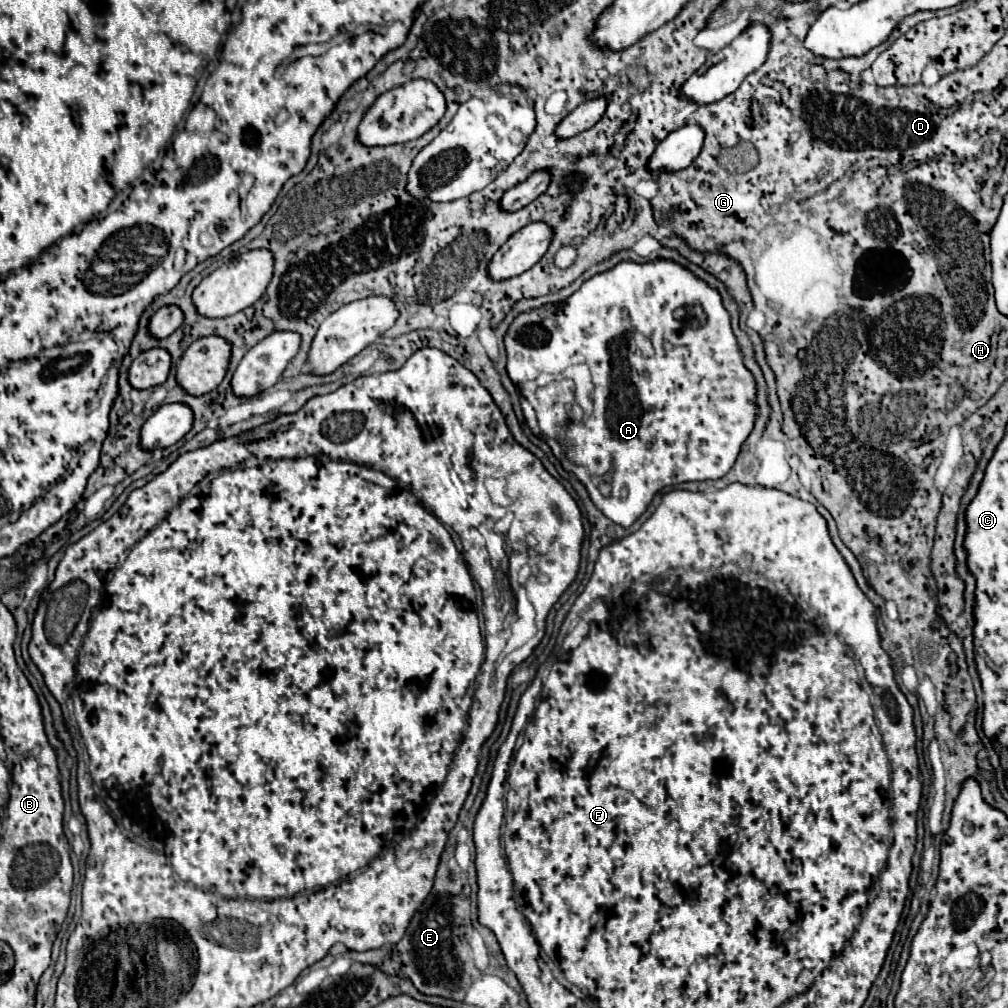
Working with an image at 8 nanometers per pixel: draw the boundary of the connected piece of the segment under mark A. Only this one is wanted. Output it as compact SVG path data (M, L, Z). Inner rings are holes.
M654 260L654 262L646 262L646 264L620 262L616 268L604 272L604 274L596 274L590 280L586 280L582 284L582 288L566 300L566 304L548 304L548 306L542 306L538 310L528 312L528 314L520 314L512 322L512 326L508 328L508 332L504 336L504 342L506 342L506 354L508 354L506 370L508 370L508 376L514 382L514 386L522 386L524 382L534 380L540 372L564 372L572 364L588 364L590 374L592 374L592 382L594 382L594 392L592 392L594 412L588 418L584 418L580 406L568 404L568 402L572 402L572 394L570 392L556 392L556 382L550 384L550 386L544 386L544 388L536 388L536 390L520 390L518 392L520 394L520 404L522 404L522 412L524 412L524 418L526 418L528 428L538 438L544 438L548 442L548 446L552 448L554 456L560 462L566 462L566 468L570 472L574 472L576 478L586 486L586 490L588 490L592 502L596 504L596 508L602 510L602 514L606 514L612 522L616 522L616 524L620 524L624 528L630 528L632 526L632 522L648 508L648 504L652 502L654 494L660 492L664 486L674 486L674 484L690 482L690 480L716 480L716 478L722 478L732 468L732 464L734 464L734 460L736 460L736 456L740 452L742 442L748 438L748 434L752 430L754 416L756 416L756 404L754 404L756 386L754 386L752 374L742 364L742 354L740 354L738 342L736 342L736 338L734 338L734 334L730 330L730 316L728 316L728 312L722 306L720 294L716 290L712 290L706 282L698 280L688 270L684 270L682 266L678 266L678 264L670 262L670 260ZM622 310L628 312L626 318L622 316ZM674 312L688 312L688 320L686 322L684 320L678 320L674 316ZM636 332L644 334L652 342L652 346L656 350L656 356L654 358L644 358L642 352L640 352L640 348L638 346L632 346L632 340L634 340L634 334ZM610 468L614 468L612 494L606 498L592 484L592 474L606 474Z

